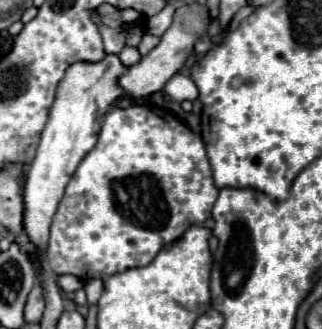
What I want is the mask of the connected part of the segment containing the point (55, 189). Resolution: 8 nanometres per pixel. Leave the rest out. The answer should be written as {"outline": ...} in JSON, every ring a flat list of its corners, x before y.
{"outline":[[106,54,102,62,74,62,58,84,24,190,24,230,42,254,46,250,50,222,56,214,58,202,62,200,66,182,70,182,70,174,74,174,78,162,94,148,100,120,106,116,112,100,122,96,122,88,116,80,124,70,126,68,116,54]]}

